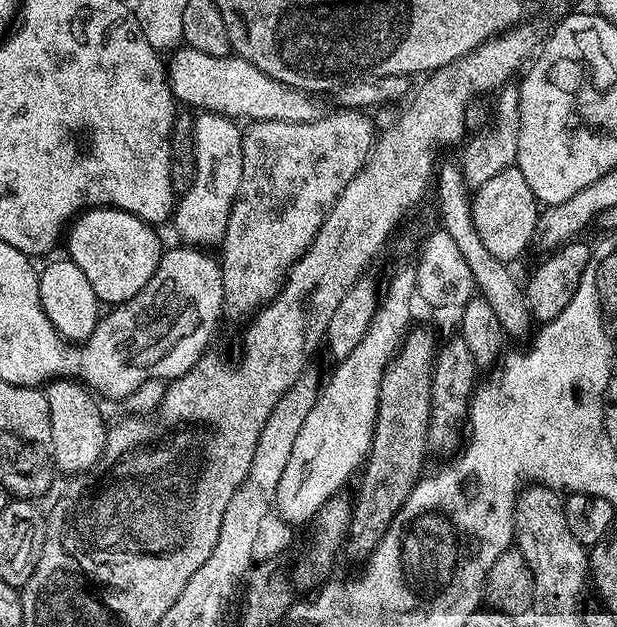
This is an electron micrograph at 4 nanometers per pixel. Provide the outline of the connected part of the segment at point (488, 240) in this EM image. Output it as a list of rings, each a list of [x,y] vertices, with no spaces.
[[[509,167],[490,178],[488,182],[483,182],[480,188],[475,189],[472,201],[472,222],[474,230],[478,230],[478,238],[486,245],[486,250],[494,254],[494,258],[505,262],[513,262],[528,248],[528,243],[533,243],[536,234],[536,217],[538,215],[538,201],[530,190],[530,182],[522,178],[522,170],[518,167]]]

